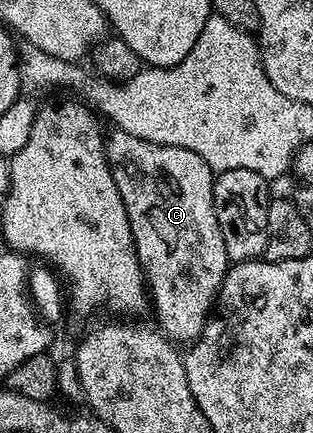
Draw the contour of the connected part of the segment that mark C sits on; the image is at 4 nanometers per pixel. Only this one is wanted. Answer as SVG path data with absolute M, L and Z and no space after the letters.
M116 128L110 131L105 139L105 159L131 224L137 258L141 262L141 269L145 271L147 290L151 295L151 310L157 313L156 325L170 342L192 344L197 341L211 317L216 296L231 265L223 244L223 232L219 232L219 220L215 216L215 173L203 157L187 148L155 144Z

